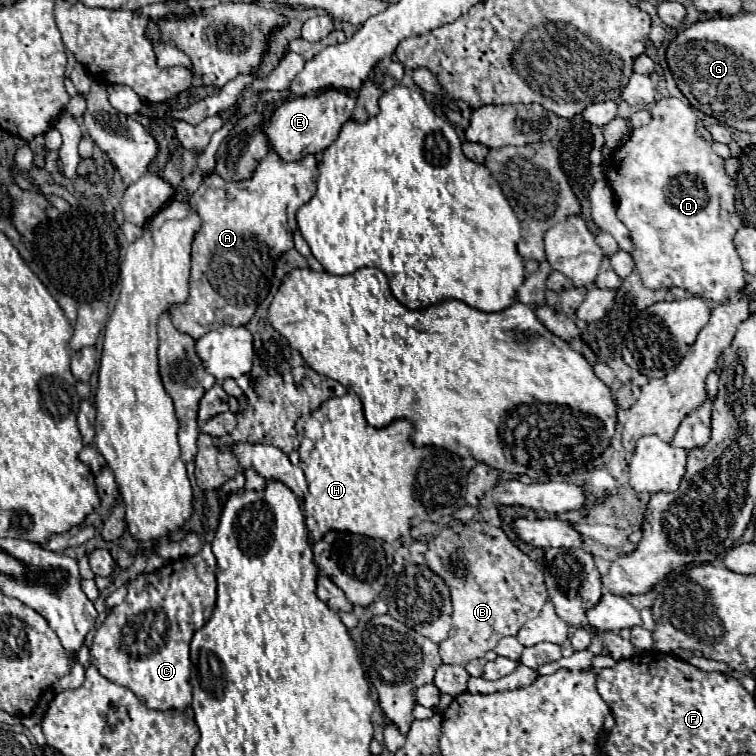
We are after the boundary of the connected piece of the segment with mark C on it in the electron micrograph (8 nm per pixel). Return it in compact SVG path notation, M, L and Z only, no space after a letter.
M210 544L190 558L166 562L160 570L140 574L128 584L128 594L120 606L114 606L98 628L90 646L90 662L98 672L128 690L132 690L148 708L154 710L186 710L192 702L190 686L190 640L198 628L202 628L212 616L216 604L216 558Z

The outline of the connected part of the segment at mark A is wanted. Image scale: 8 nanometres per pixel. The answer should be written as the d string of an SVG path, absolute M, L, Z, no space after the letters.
M274 152L254 170L254 176L246 182L224 182L216 174L204 176L200 188L190 196L192 208L204 220L202 230L196 234L192 244L192 274L190 274L190 298L182 306L174 306L170 312L172 324L192 336L194 340L220 326L246 326L254 316L256 306L266 298L270 282L266 274L274 272L274 260L284 250L294 248L292 232L296 230L296 210L316 194L316 156L306 156L298 162L282 162Z

